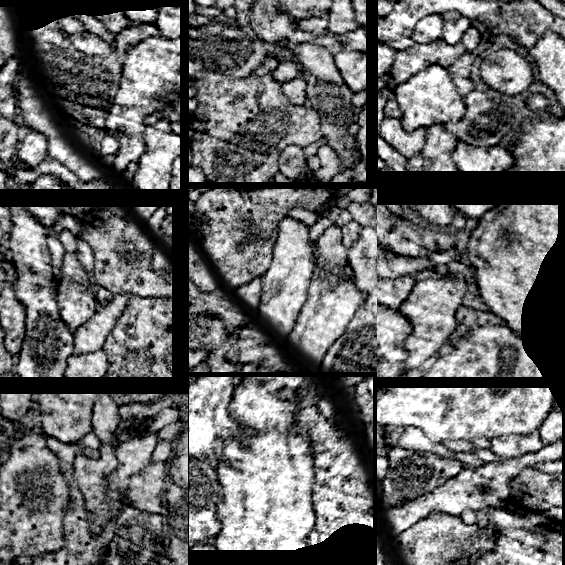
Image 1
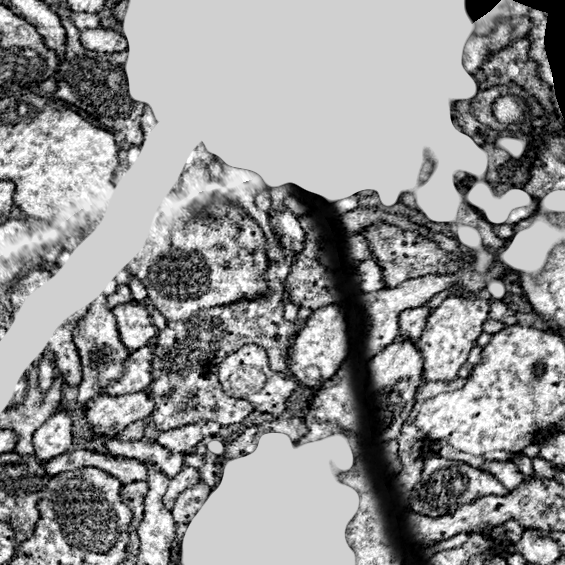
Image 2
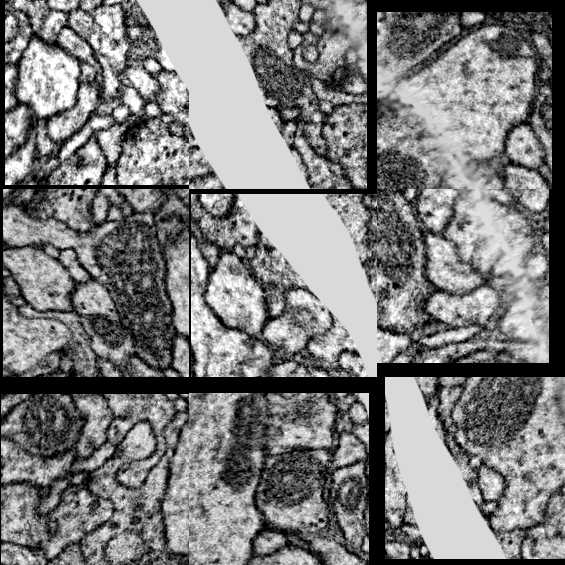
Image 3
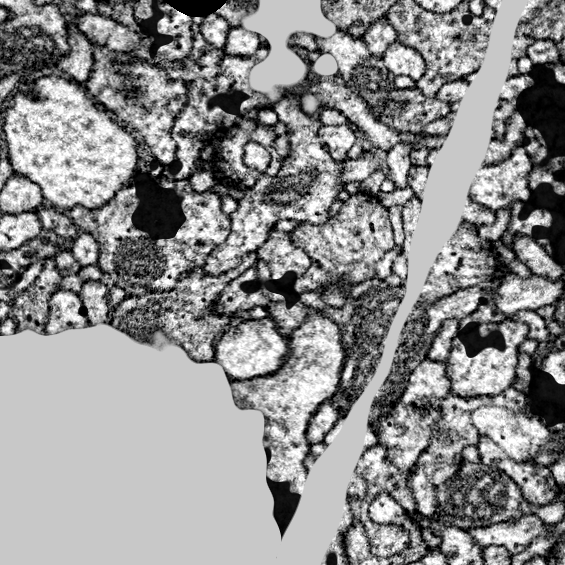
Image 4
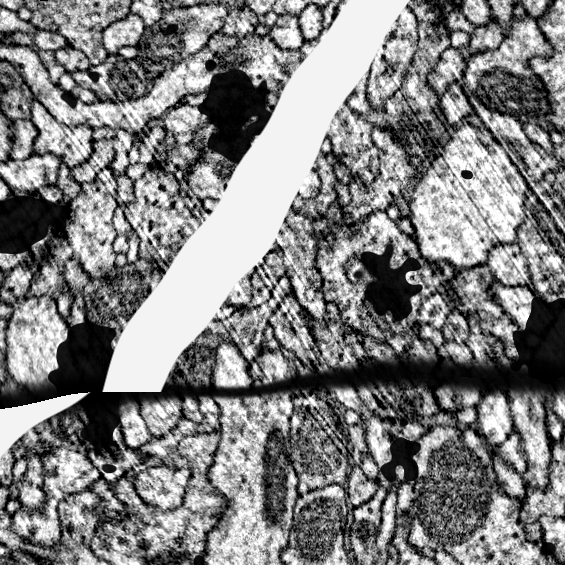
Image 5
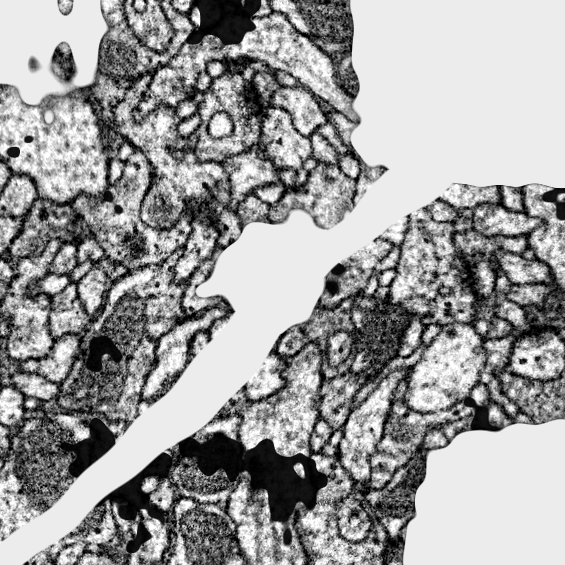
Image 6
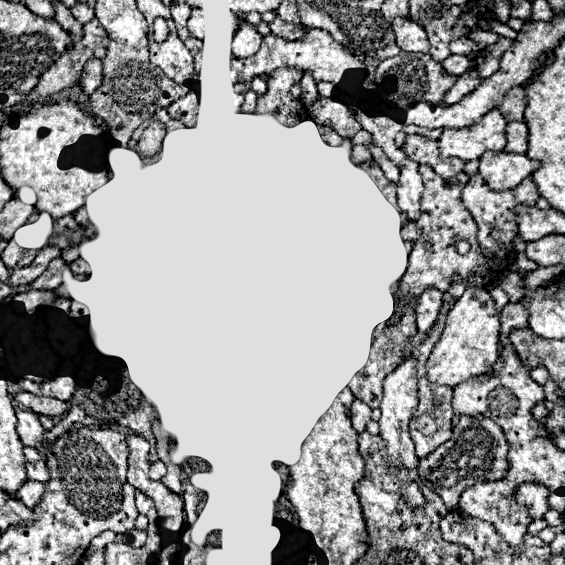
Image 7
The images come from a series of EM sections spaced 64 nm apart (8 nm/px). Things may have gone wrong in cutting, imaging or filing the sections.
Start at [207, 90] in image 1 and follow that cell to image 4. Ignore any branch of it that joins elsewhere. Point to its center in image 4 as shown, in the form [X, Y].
[309, 181]

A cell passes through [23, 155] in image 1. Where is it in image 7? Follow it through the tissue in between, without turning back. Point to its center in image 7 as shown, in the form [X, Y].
[2, 226]

